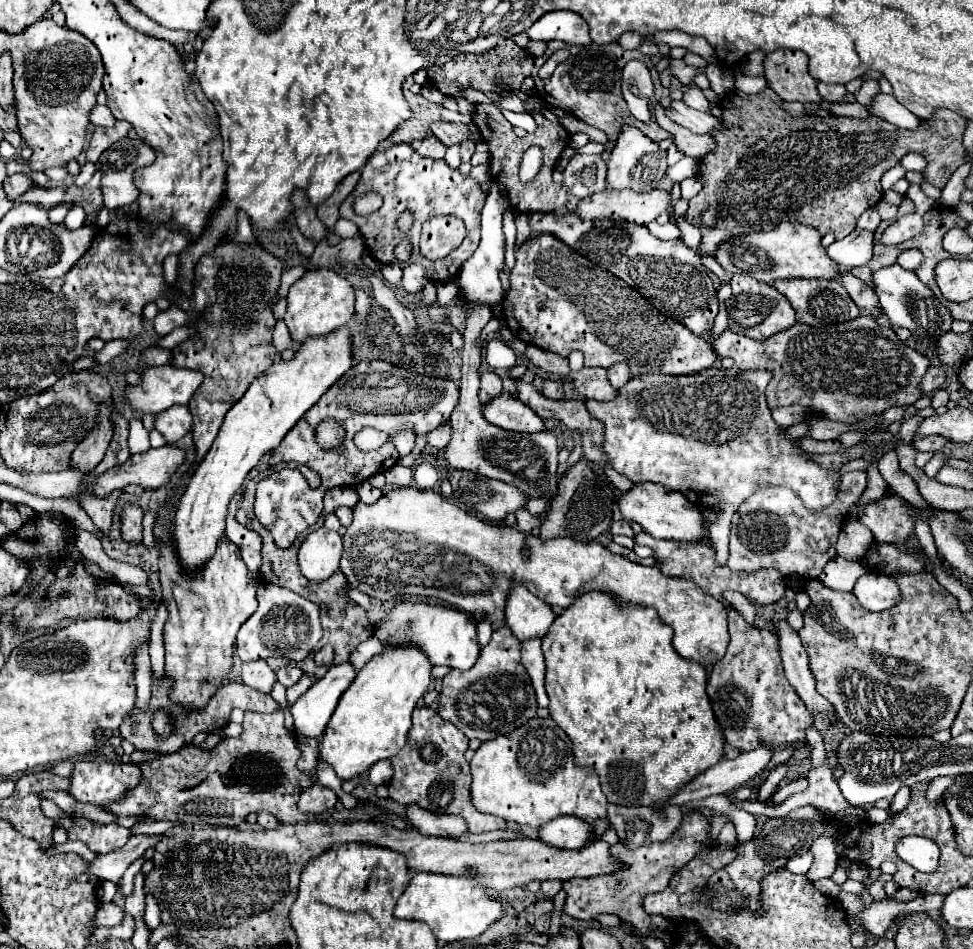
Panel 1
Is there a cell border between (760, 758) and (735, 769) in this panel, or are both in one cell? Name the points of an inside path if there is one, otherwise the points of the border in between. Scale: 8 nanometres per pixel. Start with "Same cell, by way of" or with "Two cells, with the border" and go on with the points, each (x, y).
Same cell, by way of (747, 769)

